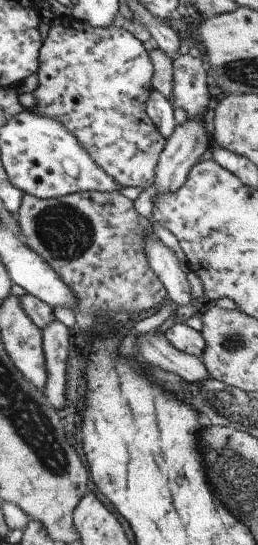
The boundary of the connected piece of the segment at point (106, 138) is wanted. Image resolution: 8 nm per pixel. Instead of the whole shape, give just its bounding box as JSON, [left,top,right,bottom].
[30,17,167,190]

